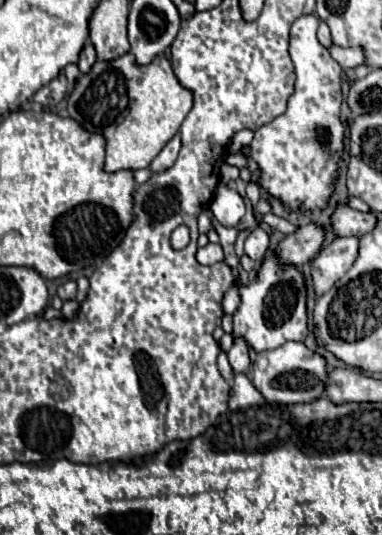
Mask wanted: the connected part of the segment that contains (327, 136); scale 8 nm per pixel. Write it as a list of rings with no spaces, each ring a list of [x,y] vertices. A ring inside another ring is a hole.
[[[300,16],[290,28],[290,56],[294,62],[296,82],[286,104],[286,112],[270,124],[260,126],[250,142],[250,156],[260,168],[260,186],[278,198],[292,212],[318,212],[328,206],[338,180],[338,164],[344,154],[344,126],[340,122],[342,90],[340,66],[316,38],[318,18]],[[336,156],[336,166],[332,158]]]

